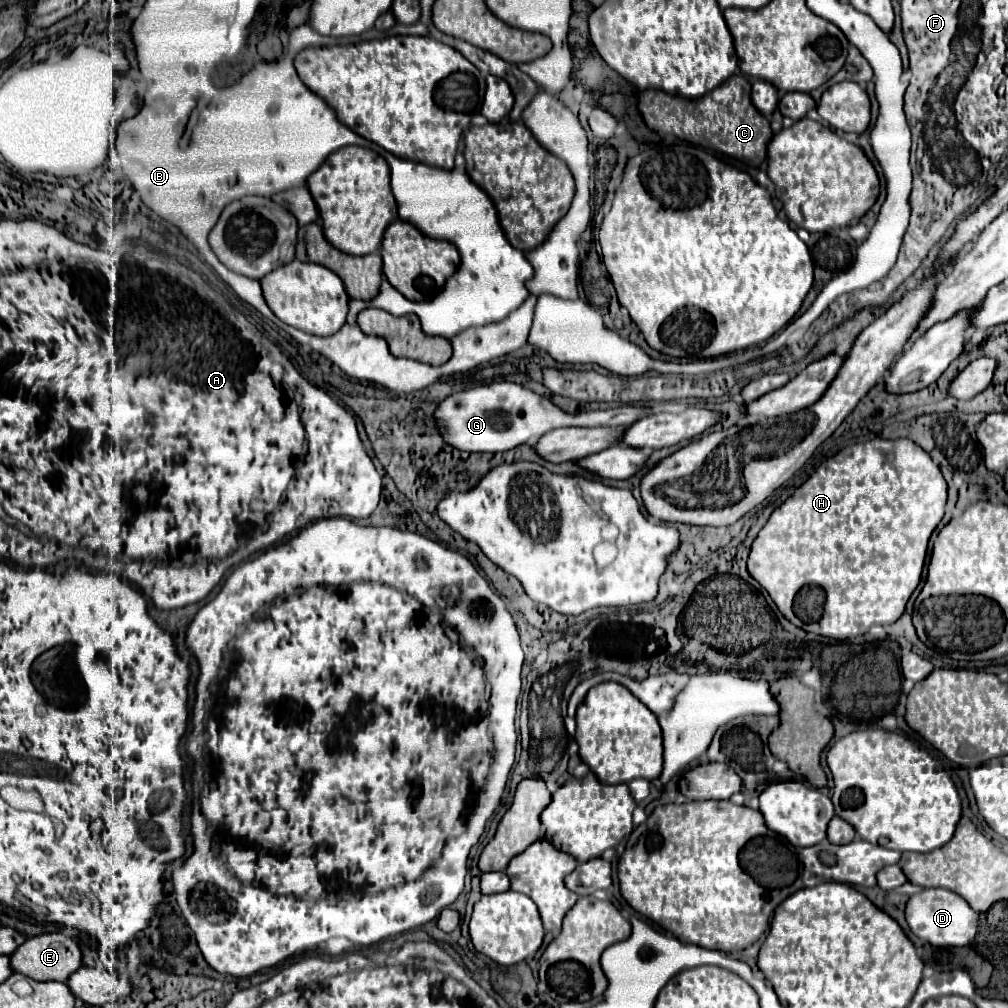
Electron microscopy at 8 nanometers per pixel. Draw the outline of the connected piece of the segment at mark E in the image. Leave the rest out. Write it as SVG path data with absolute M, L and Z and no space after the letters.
M60 932L26 940L12 952L10 958L12 968L22 968L20 974L34 980L66 982L66 978L82 964L78 944Z

